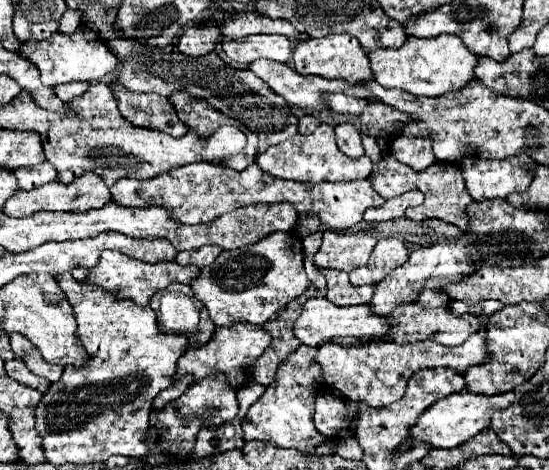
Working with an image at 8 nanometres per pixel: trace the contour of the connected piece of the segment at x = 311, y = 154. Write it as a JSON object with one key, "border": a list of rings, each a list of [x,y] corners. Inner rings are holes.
{"border":[[[321,123],[315,133],[311,135],[299,135],[295,133],[291,139],[269,147],[263,155],[257,157],[257,165],[265,171],[271,173],[279,179],[293,179],[301,183],[321,183],[321,181],[357,181],[357,179],[367,179],[371,175],[373,163],[367,155],[359,159],[349,159],[343,155],[335,143],[335,133],[333,127]]]}

